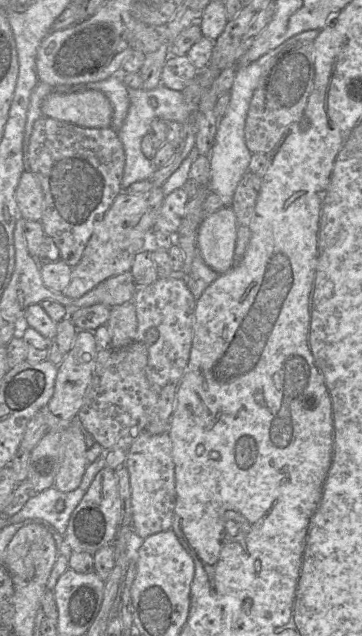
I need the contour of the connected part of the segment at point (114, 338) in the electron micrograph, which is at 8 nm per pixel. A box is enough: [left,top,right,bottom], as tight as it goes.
[106,303,137,348]

